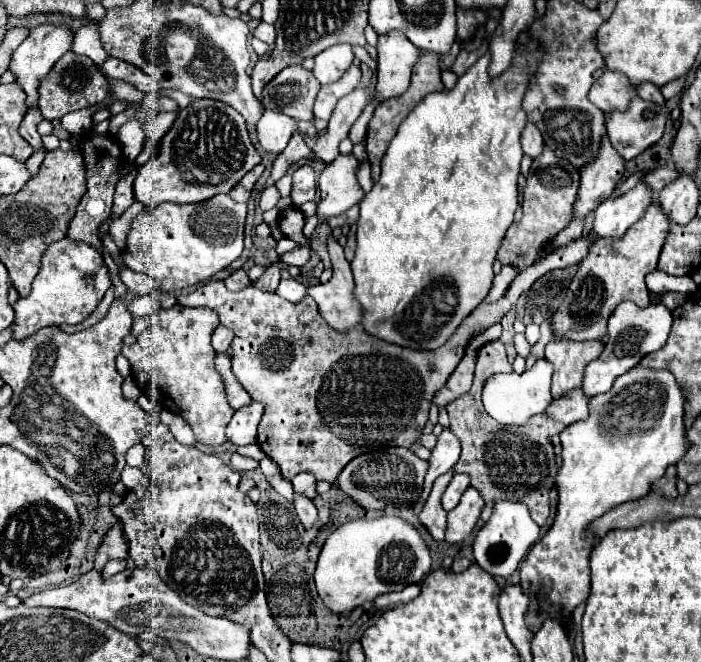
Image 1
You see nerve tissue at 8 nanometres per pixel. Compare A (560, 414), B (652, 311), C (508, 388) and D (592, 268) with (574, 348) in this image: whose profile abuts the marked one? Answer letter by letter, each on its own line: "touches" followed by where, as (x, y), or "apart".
A: touches (566, 391)
B: touches (589, 363)
C: touches (551, 375)
D: touches (579, 341)

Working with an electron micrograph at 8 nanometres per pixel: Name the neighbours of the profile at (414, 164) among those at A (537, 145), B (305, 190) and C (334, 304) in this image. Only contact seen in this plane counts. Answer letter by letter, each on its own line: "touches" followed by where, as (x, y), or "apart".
A: touches (519, 138)
B: apart
C: touches (353, 295)

